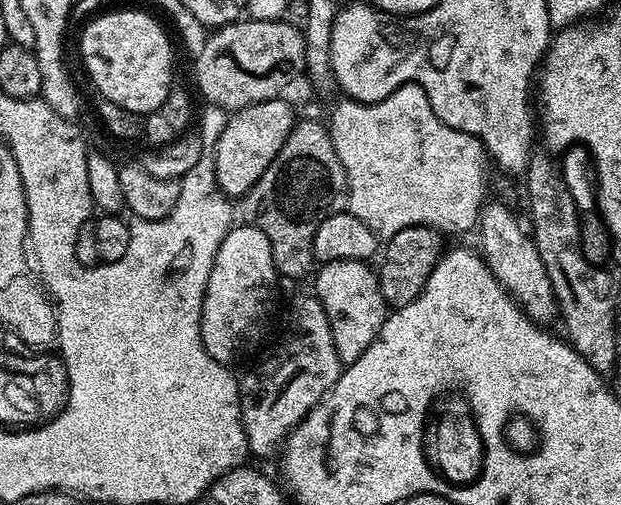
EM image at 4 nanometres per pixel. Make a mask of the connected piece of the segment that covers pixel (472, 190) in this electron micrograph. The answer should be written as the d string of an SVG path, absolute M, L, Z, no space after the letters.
M404 84L384 100L373 104L340 98L332 108L332 122L328 128L348 179L347 211L352 212L358 222L366 222L381 241L386 242L400 230L419 224L435 228L441 234L471 233L477 227L485 199L482 190L486 161L484 146L470 134L446 126L438 114L434 114L430 98L420 85Z

